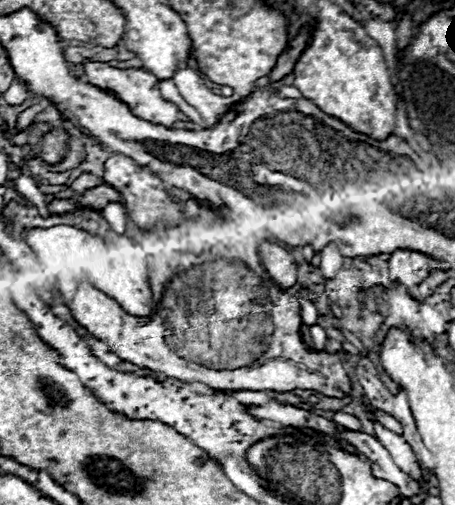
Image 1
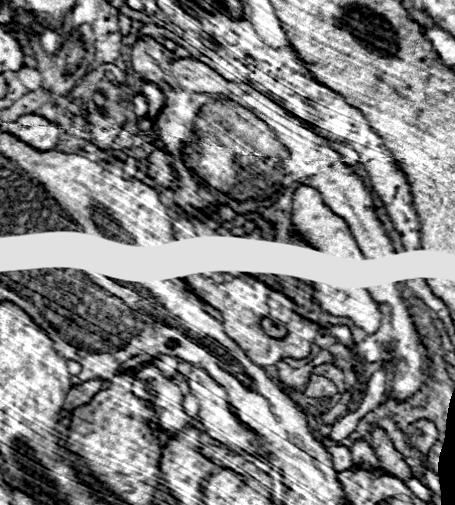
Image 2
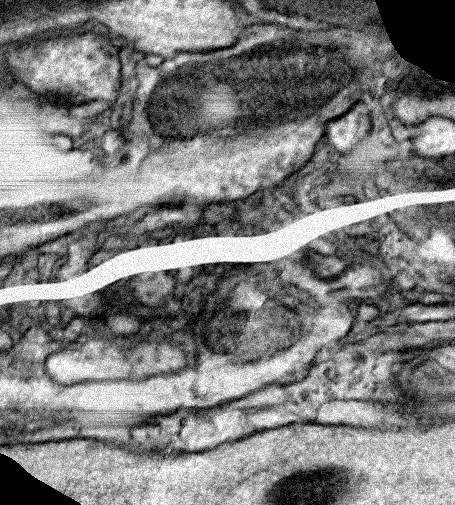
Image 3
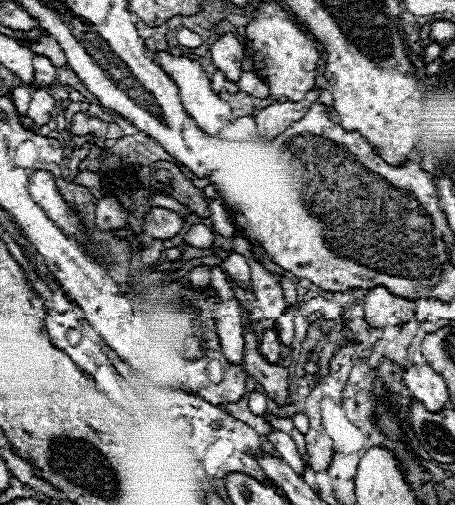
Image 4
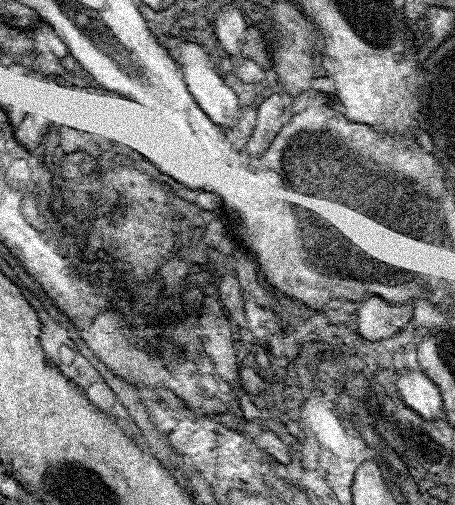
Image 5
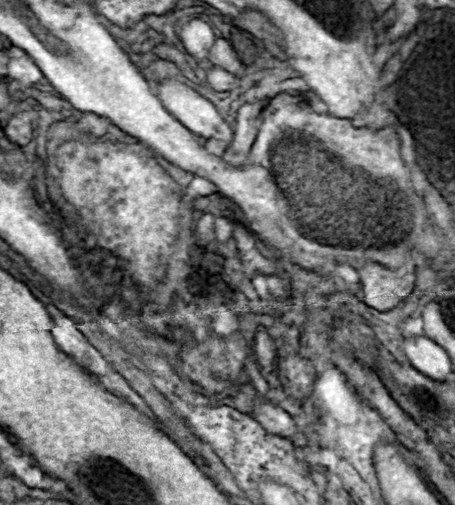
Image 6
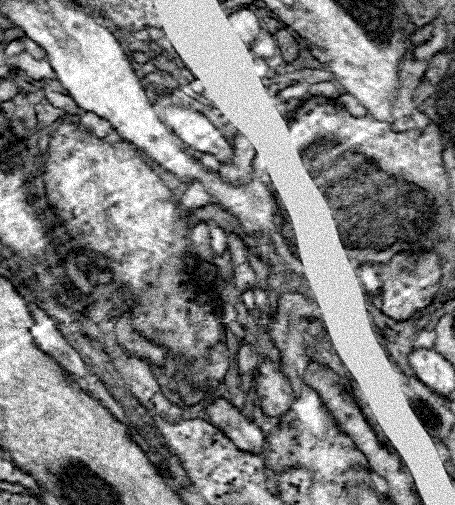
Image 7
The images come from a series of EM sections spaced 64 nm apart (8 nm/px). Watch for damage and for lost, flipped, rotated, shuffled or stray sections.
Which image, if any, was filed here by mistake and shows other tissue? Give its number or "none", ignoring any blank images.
none

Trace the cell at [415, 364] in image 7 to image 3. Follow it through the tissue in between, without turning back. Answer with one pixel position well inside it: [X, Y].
[438, 136]

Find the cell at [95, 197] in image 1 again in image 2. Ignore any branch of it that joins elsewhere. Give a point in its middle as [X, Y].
[272, 327]

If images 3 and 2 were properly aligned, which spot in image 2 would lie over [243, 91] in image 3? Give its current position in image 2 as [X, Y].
[54, 278]

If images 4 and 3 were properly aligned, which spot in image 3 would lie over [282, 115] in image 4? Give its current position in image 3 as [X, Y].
[126, 105]

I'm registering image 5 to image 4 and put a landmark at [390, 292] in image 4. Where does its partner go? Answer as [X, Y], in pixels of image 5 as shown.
[386, 302]

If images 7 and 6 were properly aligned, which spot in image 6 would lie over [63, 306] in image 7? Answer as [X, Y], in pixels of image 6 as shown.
[81, 306]

